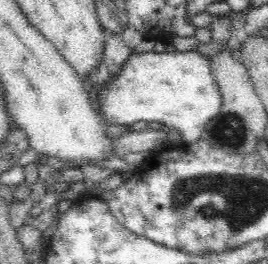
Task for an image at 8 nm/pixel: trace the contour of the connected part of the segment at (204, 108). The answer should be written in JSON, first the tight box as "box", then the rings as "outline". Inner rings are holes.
{"box":[96,50,221,145],"outline":[[[195,50],[172,53],[152,51],[136,52],[125,59],[121,71],[115,77],[109,77],[98,90],[96,100],[99,112],[104,119],[113,125],[133,125],[137,121],[157,121],[164,126],[176,130],[180,134],[181,145],[189,145],[202,137],[205,123],[213,119],[221,109],[221,92],[217,82],[213,82],[213,74],[209,70],[209,59],[205,59]]]}

